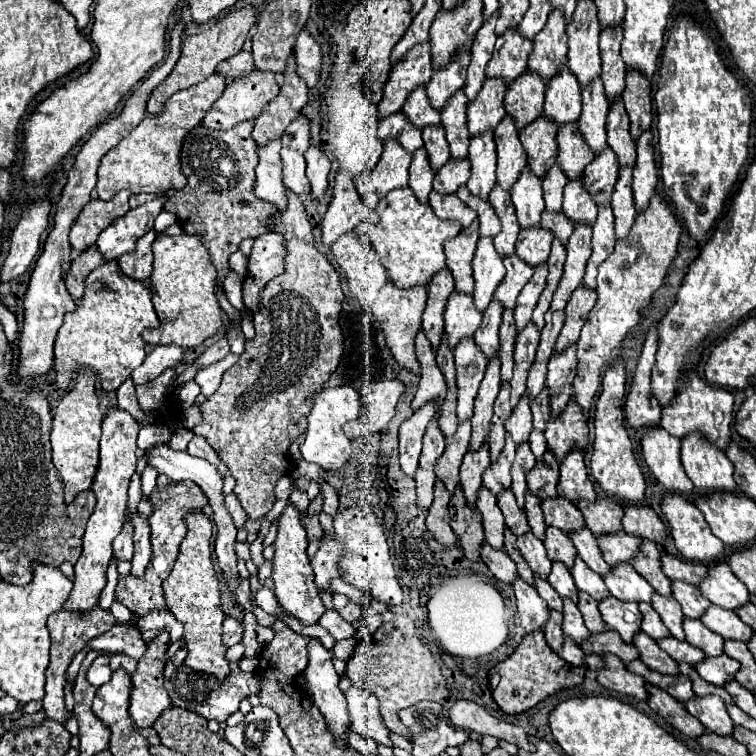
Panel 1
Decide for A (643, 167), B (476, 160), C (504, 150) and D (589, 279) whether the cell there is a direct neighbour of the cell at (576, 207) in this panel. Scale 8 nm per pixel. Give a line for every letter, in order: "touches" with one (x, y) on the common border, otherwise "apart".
A: apart
B: apart
C: apart
D: touches (596, 217)

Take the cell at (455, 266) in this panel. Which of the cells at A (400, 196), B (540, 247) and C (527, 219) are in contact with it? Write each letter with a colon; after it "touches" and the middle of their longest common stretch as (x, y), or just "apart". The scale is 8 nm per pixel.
A: touches (443, 247)
B: apart
C: apart

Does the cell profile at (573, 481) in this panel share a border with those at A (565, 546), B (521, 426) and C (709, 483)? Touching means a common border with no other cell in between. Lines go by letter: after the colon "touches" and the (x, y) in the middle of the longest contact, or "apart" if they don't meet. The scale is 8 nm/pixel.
A: apart
B: apart
C: apart

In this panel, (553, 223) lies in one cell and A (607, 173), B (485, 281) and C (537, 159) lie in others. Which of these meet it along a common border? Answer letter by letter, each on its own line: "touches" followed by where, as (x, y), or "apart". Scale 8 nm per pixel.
A: apart
B: apart
C: apart

